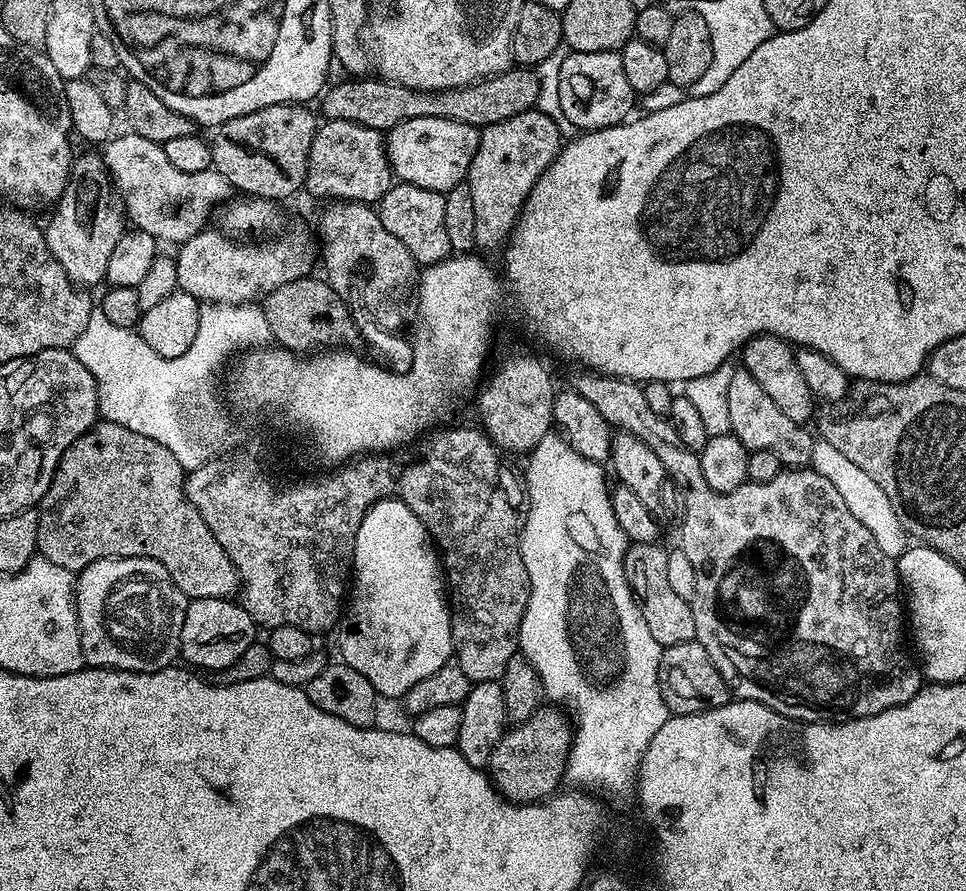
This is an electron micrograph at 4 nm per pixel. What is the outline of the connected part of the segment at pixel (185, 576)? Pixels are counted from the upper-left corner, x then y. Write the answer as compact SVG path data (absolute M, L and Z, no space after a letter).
M101 419L86 434L82 434L82 438L74 441L66 450L66 454L62 454L54 478L50 482L46 494L39 502L36 512L38 518L36 546L39 555L46 557L50 562L54 562L54 566L62 566L73 574L78 574L86 566L90 566L90 562L109 560L111 556L141 556L144 560L153 560L162 565L166 574L170 574L174 586L178 586L178 590L188 600L197 600L198 598L222 598L226 600L235 597L241 587L240 575L236 573L236 568L230 562L226 550L222 550L218 538L214 538L210 526L206 526L206 522L202 522L202 514L198 514L198 510L194 510L194 506L186 498L184 493L185 475L184 468L178 462L178 458L174 458L172 451L166 446L162 446L162 442L154 442L154 438L146 438L146 434L126 430L126 426L118 426L118 422Z

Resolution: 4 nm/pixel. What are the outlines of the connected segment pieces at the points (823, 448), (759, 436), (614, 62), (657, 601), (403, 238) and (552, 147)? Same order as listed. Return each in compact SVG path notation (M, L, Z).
M820 440L818 444L818 462L819 460L819 472L826 478L830 478L830 482L834 482L834 486L838 486L838 494L842 494L842 498L846 498L846 506L850 506L854 518L858 518L872 531L876 545L887 556L899 558L910 546L910 537L896 516L892 503L888 501L886 494L882 494L878 482L874 482L874 478L870 478L870 474L866 474L866 470L858 470L858 466L854 466L854 462L850 462L850 458L846 458L846 454L842 454L842 450L834 450L834 446L830 446L830 442L825 440Z
M743 368L735 369L730 378L728 404L730 430L750 452L771 450L778 456L781 465L788 468L807 467L813 461L816 454L813 433L805 425L798 425L792 418L782 414L781 408L771 401L770 394Z
M571 51L562 63L559 101L562 102L563 113L577 130L597 132L599 128L625 123L633 115L632 103L635 100L637 103L638 96L632 91L626 73L622 70L619 52Z
M660 542L654 544L629 543L624 555L624 573L632 596L639 603L642 619L650 629L654 642L658 642L664 648L669 648L678 642L694 640L696 627L691 603L684 600L670 587L666 563L669 549L663 548L662 545L663 543Z
M393 183L392 189L378 201L378 211L382 218L382 226L410 250L417 265L427 266L445 260L452 252L449 235L445 225L445 193L426 190L422 186Z
M533 110L531 112L523 112L522 114L514 114L514 118L506 118L506 122L494 122L490 126L480 129L480 141L478 142L478 154L474 154L474 162L470 162L470 170L468 171L468 178L466 183L469 186L471 201L474 202L474 240L475 247L481 248L497 248L503 249L507 245L509 236L516 228L516 220L520 217L520 211L523 210L524 204L528 201L530 190L534 190L534 186L538 182L538 178L548 167L556 160L556 155L560 153L562 147L562 135L560 128L546 116L546 114Z

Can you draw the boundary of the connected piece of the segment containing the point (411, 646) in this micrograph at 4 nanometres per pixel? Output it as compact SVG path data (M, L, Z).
M391 498L380 500L377 504L370 505L358 526L358 534L354 538L352 572L354 579L350 584L350 595L346 600L346 611L343 613L342 627L339 629L339 632L341 631L339 659L343 663L349 664L354 670L358 670L358 674L362 674L362 678L368 679L370 686L374 686L377 697L396 696L396 698L403 698L410 690L410 686L415 686L418 682L422 682L422 678L434 674L434 670L438 670L438 666L449 663L454 656L452 651L452 613L450 600L446 595L446 580L442 575L442 560L438 555L438 549L432 536L426 530L426 526L414 514L414 510L410 510L410 506L406 506L401 500Z

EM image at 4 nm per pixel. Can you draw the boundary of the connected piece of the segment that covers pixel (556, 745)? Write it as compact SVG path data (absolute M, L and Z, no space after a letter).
M542 706L529 720L509 727L498 746L494 746L494 754L490 754L486 765L497 793L513 804L547 801L561 787L560 780L562 784L565 779L573 731L565 713L556 706Z

